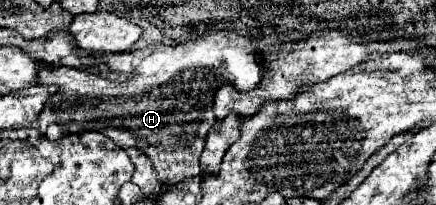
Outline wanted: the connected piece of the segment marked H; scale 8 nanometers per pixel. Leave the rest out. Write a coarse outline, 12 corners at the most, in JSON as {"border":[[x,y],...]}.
{"border":[[225,30],[103,54],[133,80],[69,66],[45,124],[149,152],[159,180],[201,174],[217,84],[261,80]]}

